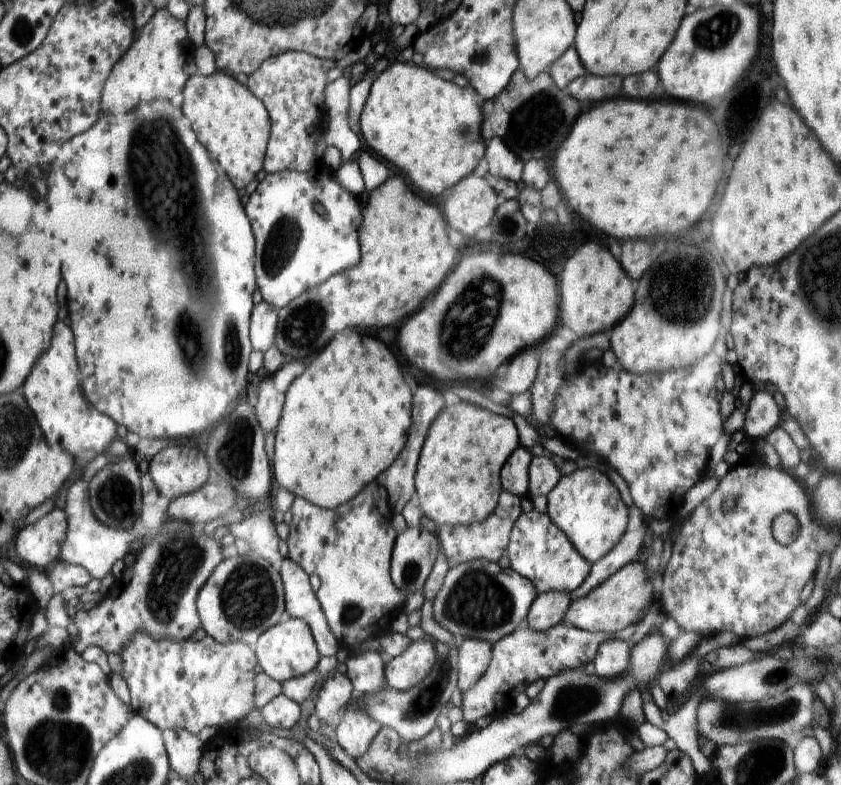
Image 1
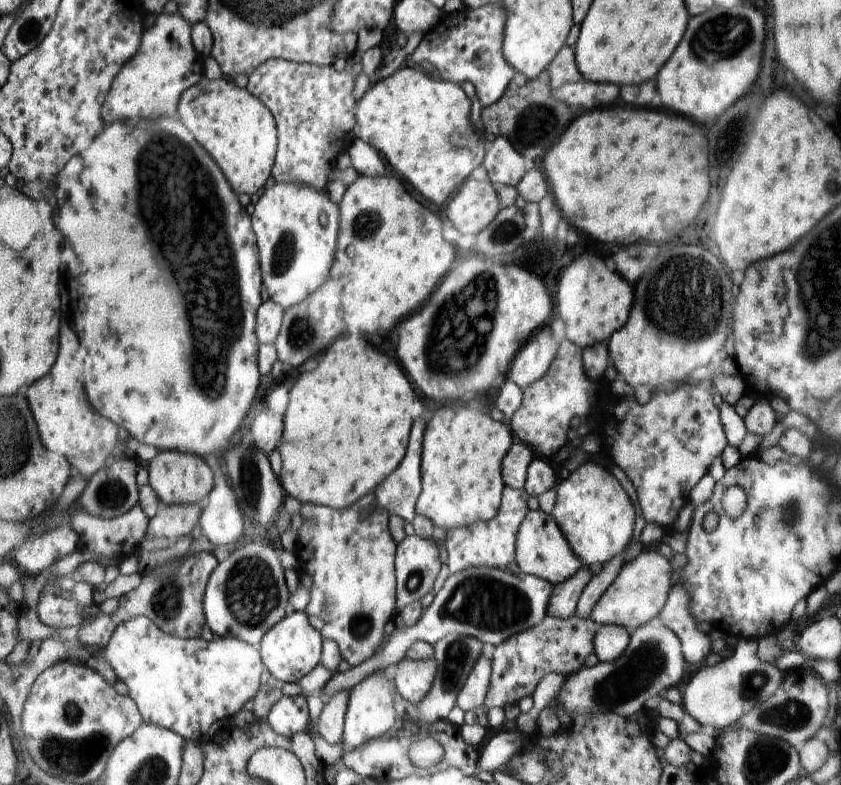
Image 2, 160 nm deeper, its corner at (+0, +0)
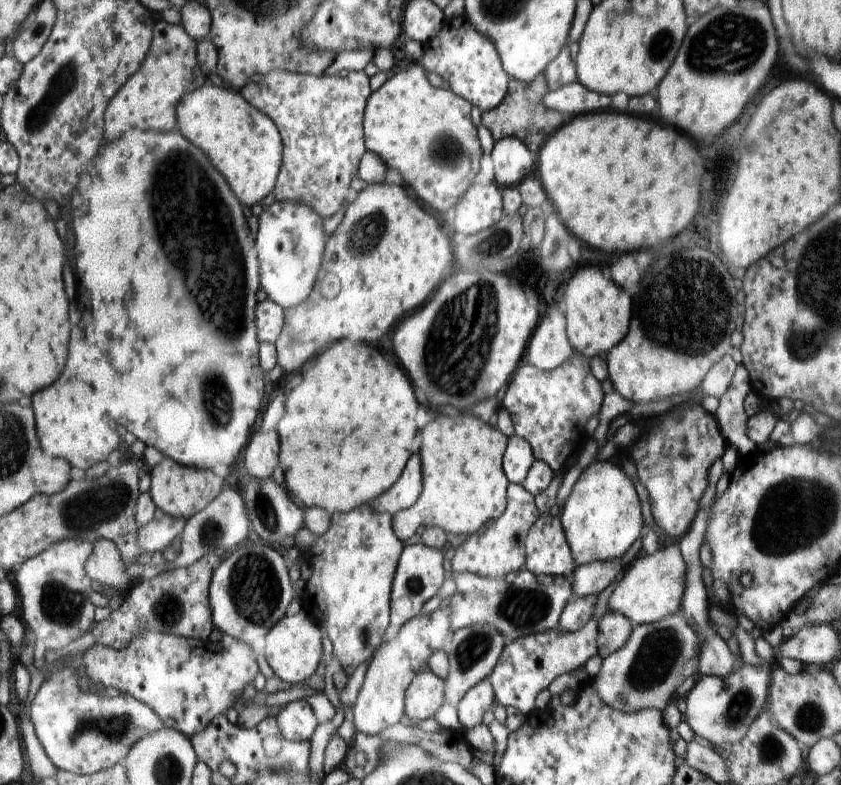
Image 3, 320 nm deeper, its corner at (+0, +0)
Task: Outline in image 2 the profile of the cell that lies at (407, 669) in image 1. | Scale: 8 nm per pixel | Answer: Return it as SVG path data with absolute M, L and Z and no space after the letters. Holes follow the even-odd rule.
M434 659L400 661L392 671L396 692L408 702L417 705L428 697L429 690L433 688L437 669Z

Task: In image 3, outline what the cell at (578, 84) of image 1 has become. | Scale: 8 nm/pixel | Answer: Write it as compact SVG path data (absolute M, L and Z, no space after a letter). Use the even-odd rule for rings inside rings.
M577 80L549 91L544 102L550 109L557 110L568 118L570 114L574 116L574 114L584 114L584 112L606 110L612 99L608 95L588 90Z

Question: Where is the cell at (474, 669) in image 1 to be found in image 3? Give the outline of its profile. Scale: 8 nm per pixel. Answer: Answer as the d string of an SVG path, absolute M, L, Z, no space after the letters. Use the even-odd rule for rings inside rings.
M489 679L480 681L459 700L457 704L458 720L461 731L470 730L482 723L482 716L496 705Z

